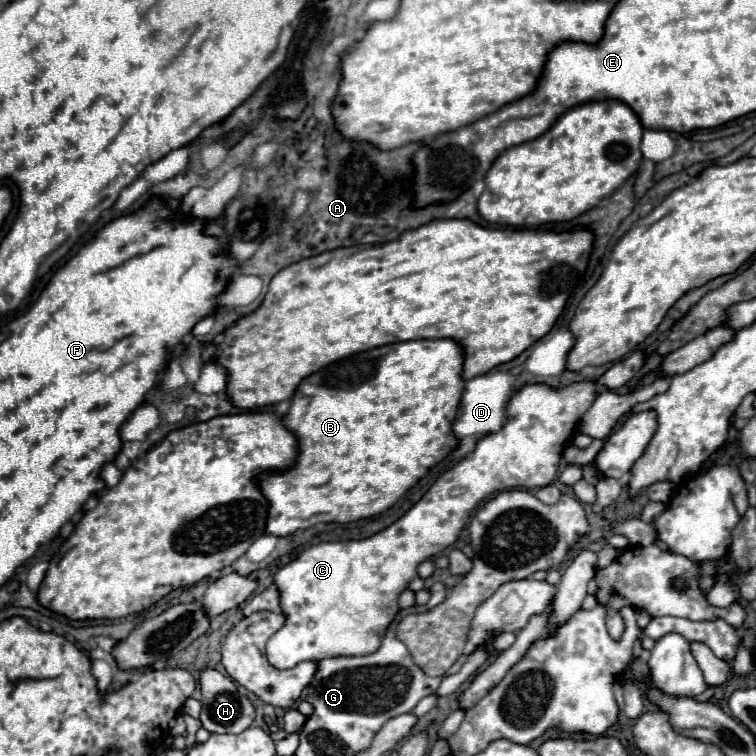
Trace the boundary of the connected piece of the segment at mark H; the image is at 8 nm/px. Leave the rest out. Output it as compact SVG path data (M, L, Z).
M204 670L200 674L200 686L202 686L202 702L204 702L204 708L202 708L202 714L200 714L200 722L202 726L208 730L208 732L216 732L216 734L240 734L244 732L252 720L254 720L254 706L250 704L250 700L240 694L236 690L236 684L220 674L218 670Z

